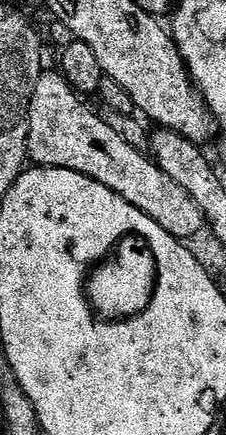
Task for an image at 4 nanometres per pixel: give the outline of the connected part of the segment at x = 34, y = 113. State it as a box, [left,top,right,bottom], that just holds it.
[29,70,206,241]

